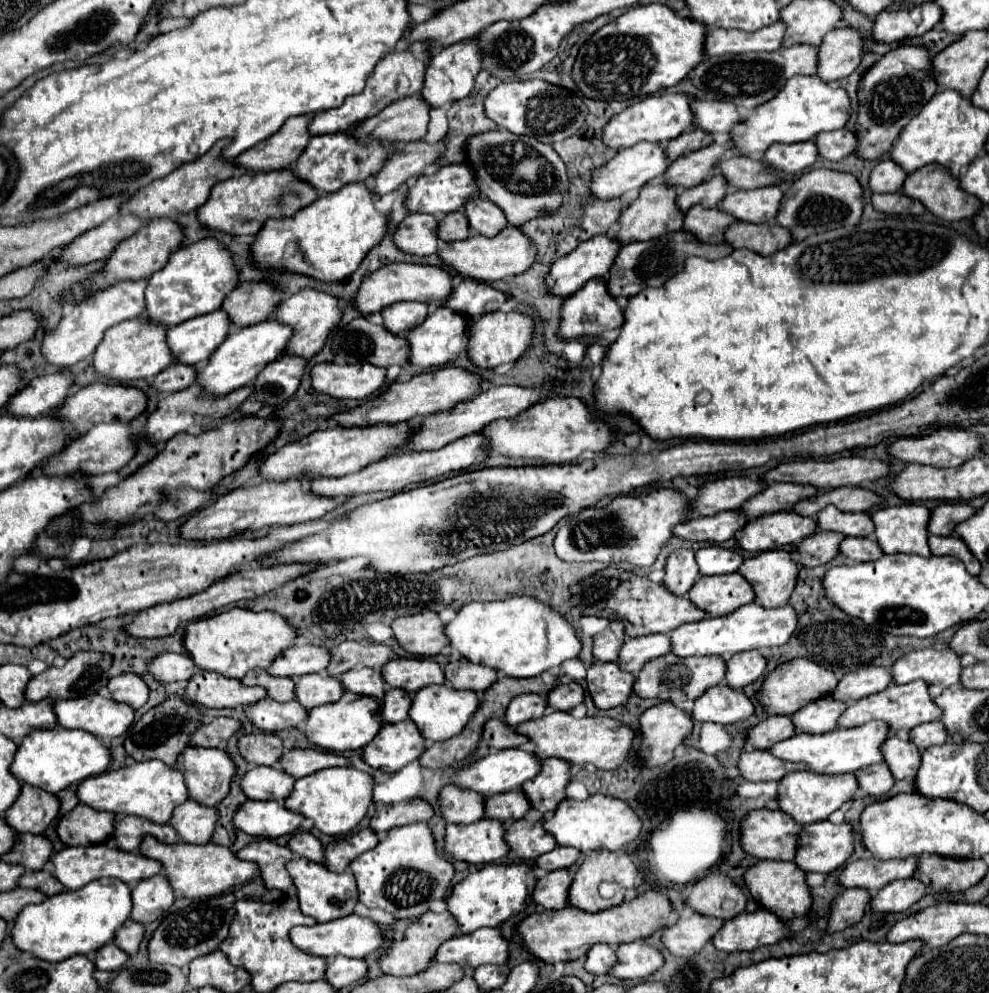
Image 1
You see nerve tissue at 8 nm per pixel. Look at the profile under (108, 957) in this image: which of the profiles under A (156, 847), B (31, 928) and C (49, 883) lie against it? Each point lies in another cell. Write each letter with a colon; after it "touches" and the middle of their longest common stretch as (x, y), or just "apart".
A: apart
B: touches (100, 948)
C: apart

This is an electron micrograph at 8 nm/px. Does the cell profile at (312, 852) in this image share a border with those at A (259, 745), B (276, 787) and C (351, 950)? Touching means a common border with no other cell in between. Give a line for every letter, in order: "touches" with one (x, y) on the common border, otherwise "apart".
A: apart
B: apart
C: apart

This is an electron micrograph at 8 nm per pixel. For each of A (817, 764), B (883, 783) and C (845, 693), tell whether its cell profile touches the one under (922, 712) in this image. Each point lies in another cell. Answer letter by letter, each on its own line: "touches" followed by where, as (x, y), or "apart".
A: touches (867, 722)
B: apart
C: touches (871, 694)

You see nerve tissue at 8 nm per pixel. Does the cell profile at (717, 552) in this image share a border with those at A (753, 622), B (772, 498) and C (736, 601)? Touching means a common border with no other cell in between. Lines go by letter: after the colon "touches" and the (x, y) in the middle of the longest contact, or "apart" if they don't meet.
A: apart
B: apart
C: touches (719, 574)

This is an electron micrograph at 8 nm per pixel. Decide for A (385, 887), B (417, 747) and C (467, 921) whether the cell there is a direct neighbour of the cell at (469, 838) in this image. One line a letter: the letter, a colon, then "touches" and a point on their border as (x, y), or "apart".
A: touches (447, 857)
B: apart
C: touches (486, 863)

